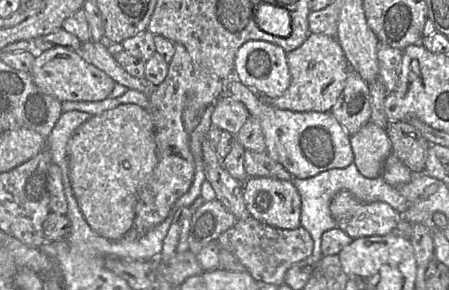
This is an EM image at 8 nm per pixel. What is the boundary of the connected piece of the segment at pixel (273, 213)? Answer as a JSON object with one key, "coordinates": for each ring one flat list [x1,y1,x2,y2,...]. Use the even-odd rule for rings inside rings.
{"coordinates":[[247,178,243,197,250,215,267,225,281,229,301,226,301,197,291,181]]}

